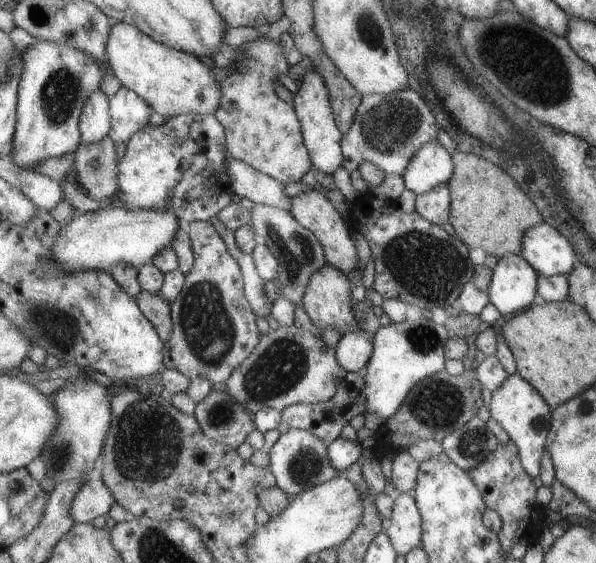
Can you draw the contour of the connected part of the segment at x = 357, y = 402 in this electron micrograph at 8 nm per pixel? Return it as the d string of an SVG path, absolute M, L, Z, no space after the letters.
M365 369L361 372L347 373L343 382L338 382L338 391L329 401L319 403L300 403L291 405L282 411L282 422L289 428L301 428L309 430L317 438L325 442L335 441L343 437L343 430L351 424L353 418L368 412L367 395L364 393L365 388Z

